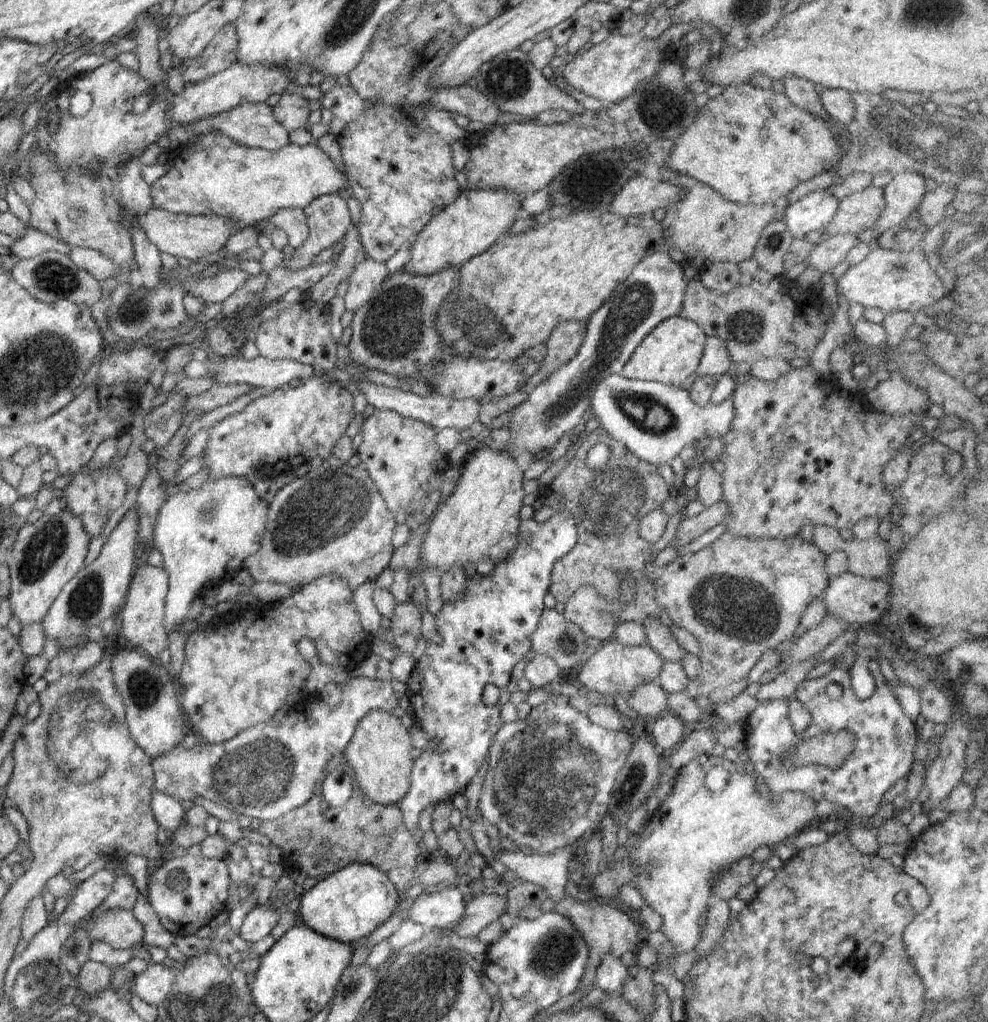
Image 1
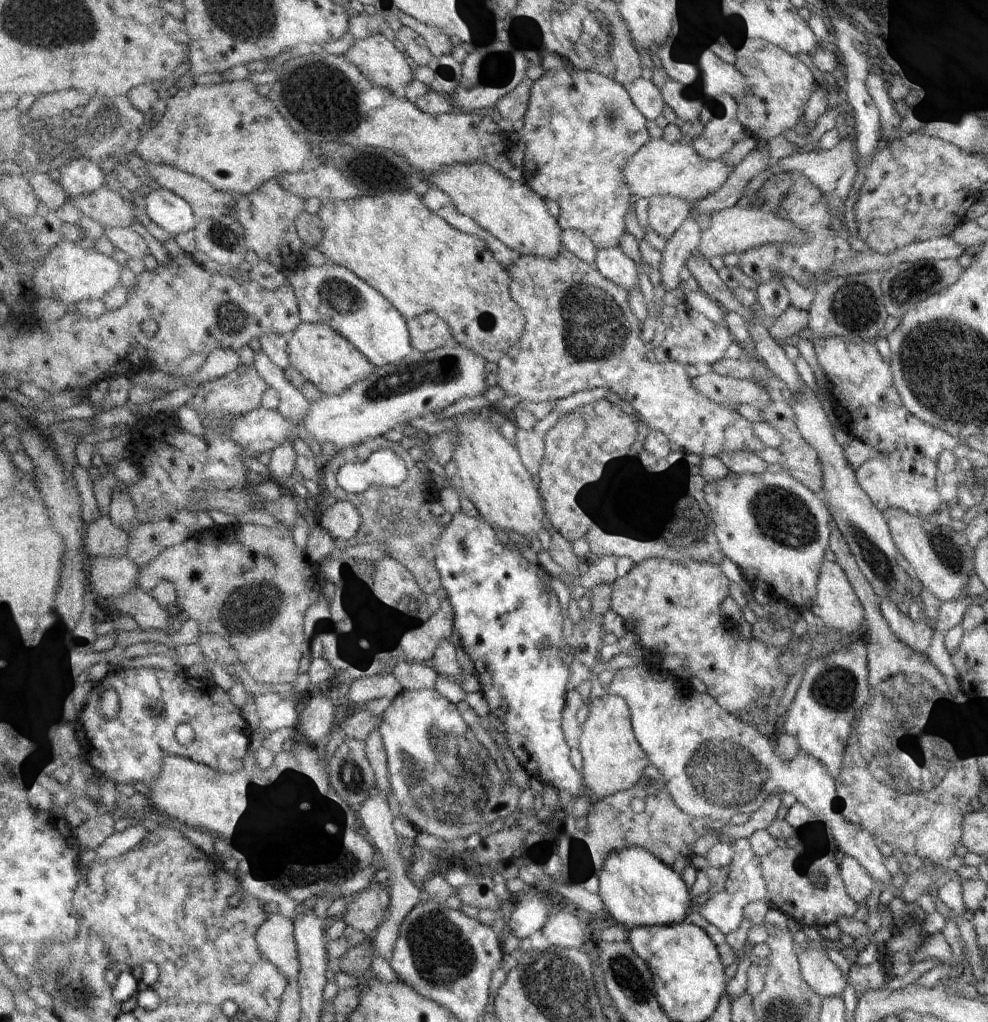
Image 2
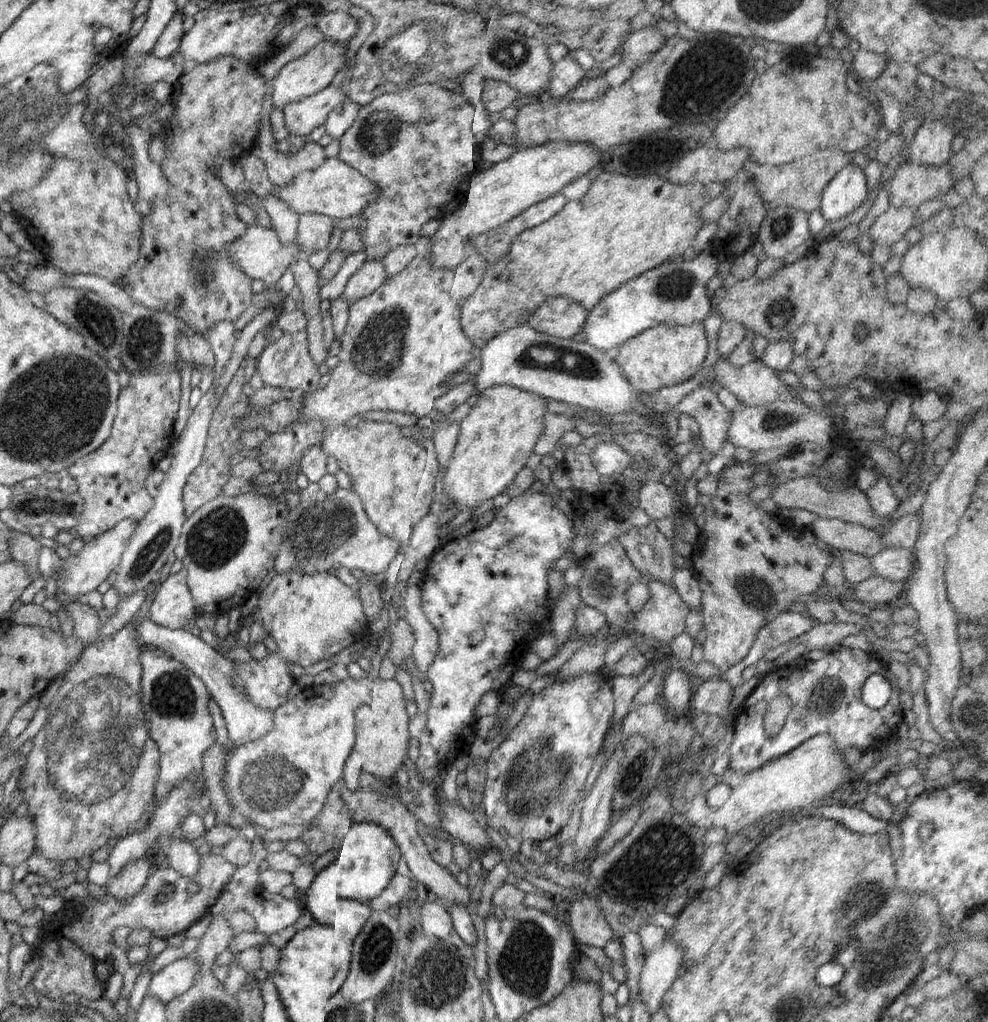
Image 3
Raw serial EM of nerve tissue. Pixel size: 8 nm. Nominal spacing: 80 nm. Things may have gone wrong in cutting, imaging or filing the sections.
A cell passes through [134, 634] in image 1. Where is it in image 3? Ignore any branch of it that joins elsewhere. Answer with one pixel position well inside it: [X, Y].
[173, 607]

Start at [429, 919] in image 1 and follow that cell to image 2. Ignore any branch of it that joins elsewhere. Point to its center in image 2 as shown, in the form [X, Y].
[530, 915]

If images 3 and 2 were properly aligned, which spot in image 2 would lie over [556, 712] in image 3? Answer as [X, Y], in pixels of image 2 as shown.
[440, 722]

